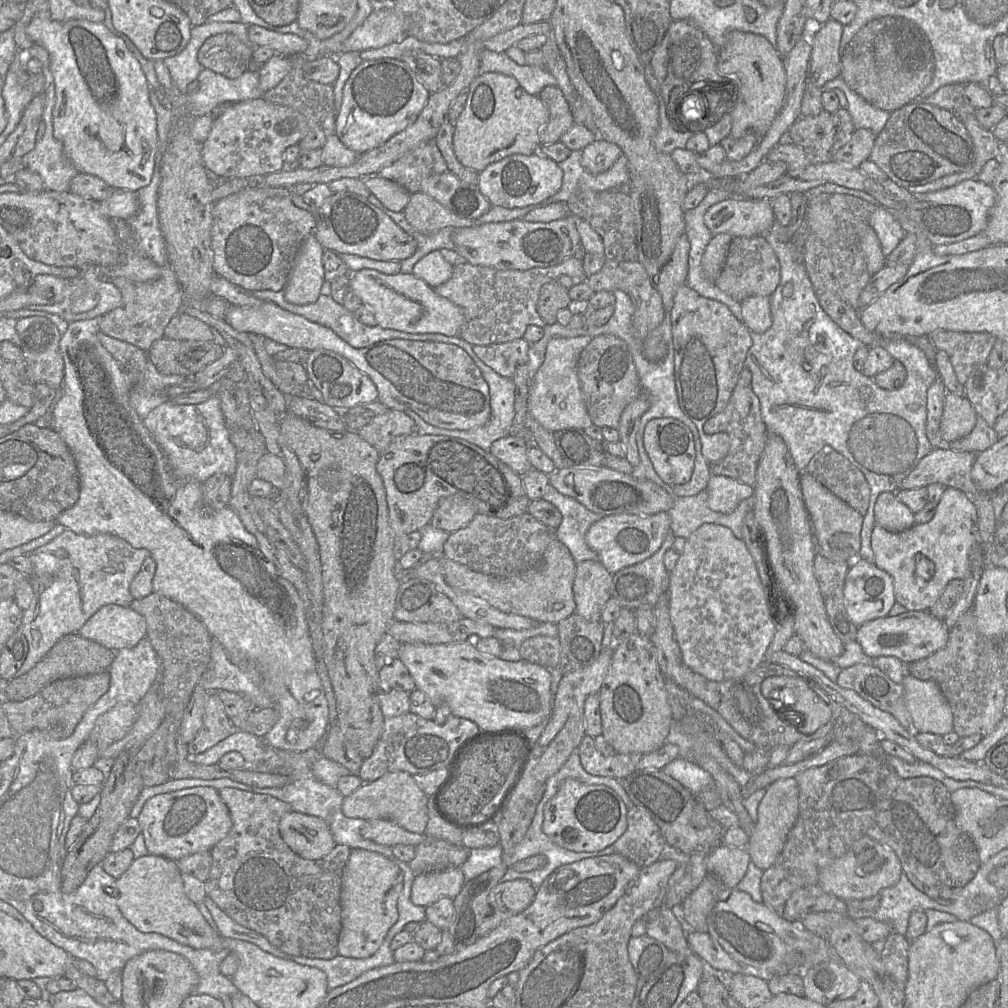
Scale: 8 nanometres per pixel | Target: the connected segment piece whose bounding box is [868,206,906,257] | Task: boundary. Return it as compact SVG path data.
M878 206L871 214L868 224L877 234L885 257L892 253L906 235L892 212L882 206Z

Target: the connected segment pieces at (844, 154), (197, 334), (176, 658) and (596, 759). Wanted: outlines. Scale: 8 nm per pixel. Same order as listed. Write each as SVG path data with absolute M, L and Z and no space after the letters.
M857 129L851 139L831 157L831 161L848 163L854 167L869 158L876 135L868 129Z
M182 312L176 314L164 330L164 338L187 341L213 341L208 325Z
M156 592L142 599L134 599L129 608L145 618L147 638L159 658L158 694L164 705L161 724L167 722L166 751L186 758L187 745L181 739L180 725L193 689L209 664L212 636L205 625L184 606Z
M584 735L579 746L579 759L584 770L595 776L612 777L618 780L625 778L635 770L642 754L613 753L604 756L594 746L594 738Z

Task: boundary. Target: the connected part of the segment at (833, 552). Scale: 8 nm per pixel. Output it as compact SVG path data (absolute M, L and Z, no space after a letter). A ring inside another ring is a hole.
M802 472L799 484L804 505L811 521L817 552L831 561L852 562L858 558L860 556L860 533L863 516L811 475Z

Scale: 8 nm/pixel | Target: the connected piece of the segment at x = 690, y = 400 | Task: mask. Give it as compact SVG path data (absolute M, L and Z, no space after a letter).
M686 285L680 286L668 313L674 348L674 381L678 404L695 424L708 463L723 460L730 448L725 432L728 416L724 412L738 381L748 350L751 332L721 302L700 296Z

